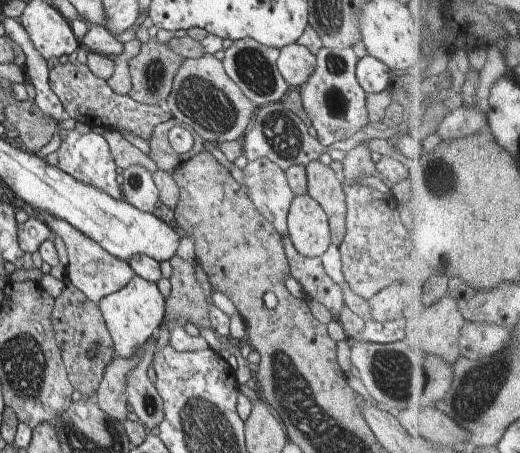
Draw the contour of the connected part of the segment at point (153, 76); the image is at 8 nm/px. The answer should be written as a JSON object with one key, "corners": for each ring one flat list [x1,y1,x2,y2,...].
{"corners":[[151,38,141,44,139,54,128,61,132,82,128,95,147,106,165,105,183,62,185,59,175,54,168,43]]}

